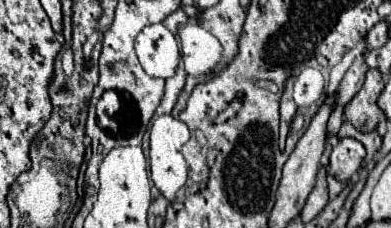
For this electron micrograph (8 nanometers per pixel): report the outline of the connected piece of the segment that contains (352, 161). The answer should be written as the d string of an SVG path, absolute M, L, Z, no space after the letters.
M341 138L331 152L329 174L341 182L349 182L365 158L365 148L355 138Z

